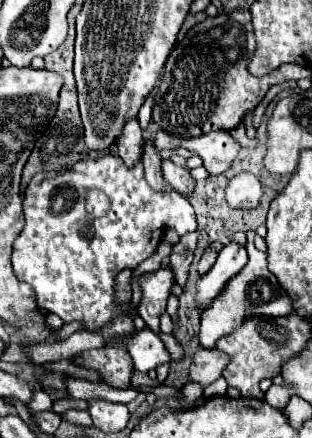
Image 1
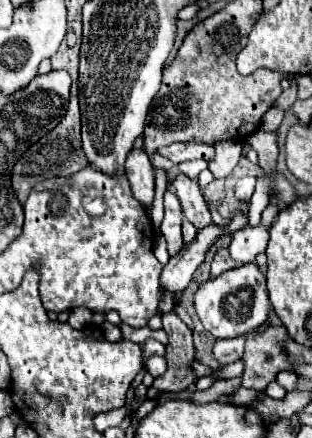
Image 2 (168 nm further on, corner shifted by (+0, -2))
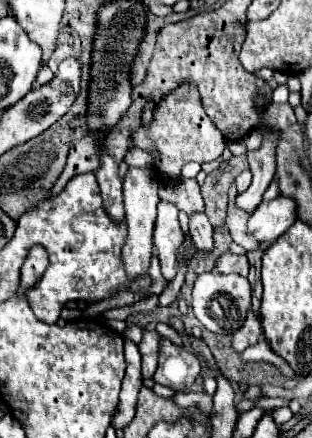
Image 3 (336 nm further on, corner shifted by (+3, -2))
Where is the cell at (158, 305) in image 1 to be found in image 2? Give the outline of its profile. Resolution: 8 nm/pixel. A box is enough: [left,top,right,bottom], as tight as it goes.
[159,215,247,293]

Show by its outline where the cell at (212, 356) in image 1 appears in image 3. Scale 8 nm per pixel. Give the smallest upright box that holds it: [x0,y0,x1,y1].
[232,309,262,353]

